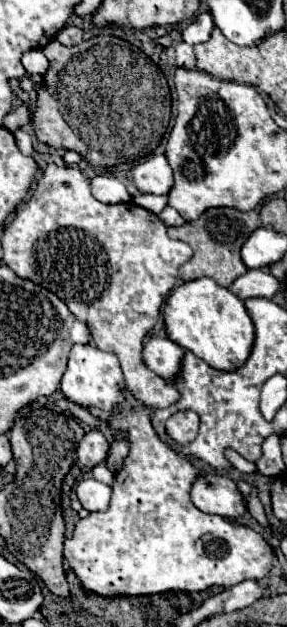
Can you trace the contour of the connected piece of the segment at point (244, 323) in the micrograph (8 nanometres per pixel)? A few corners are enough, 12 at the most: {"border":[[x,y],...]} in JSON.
{"border":[[209,277],[165,301],[167,337],[213,369],[245,363],[243,301]]}

